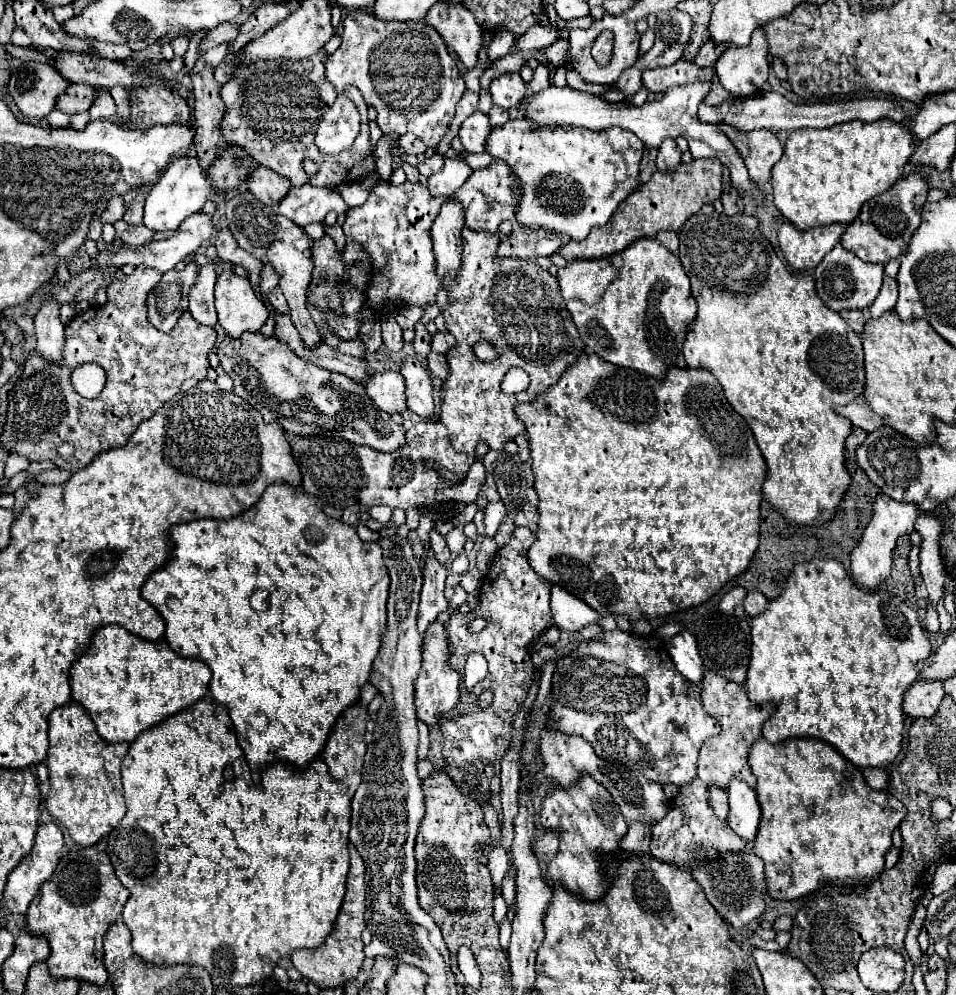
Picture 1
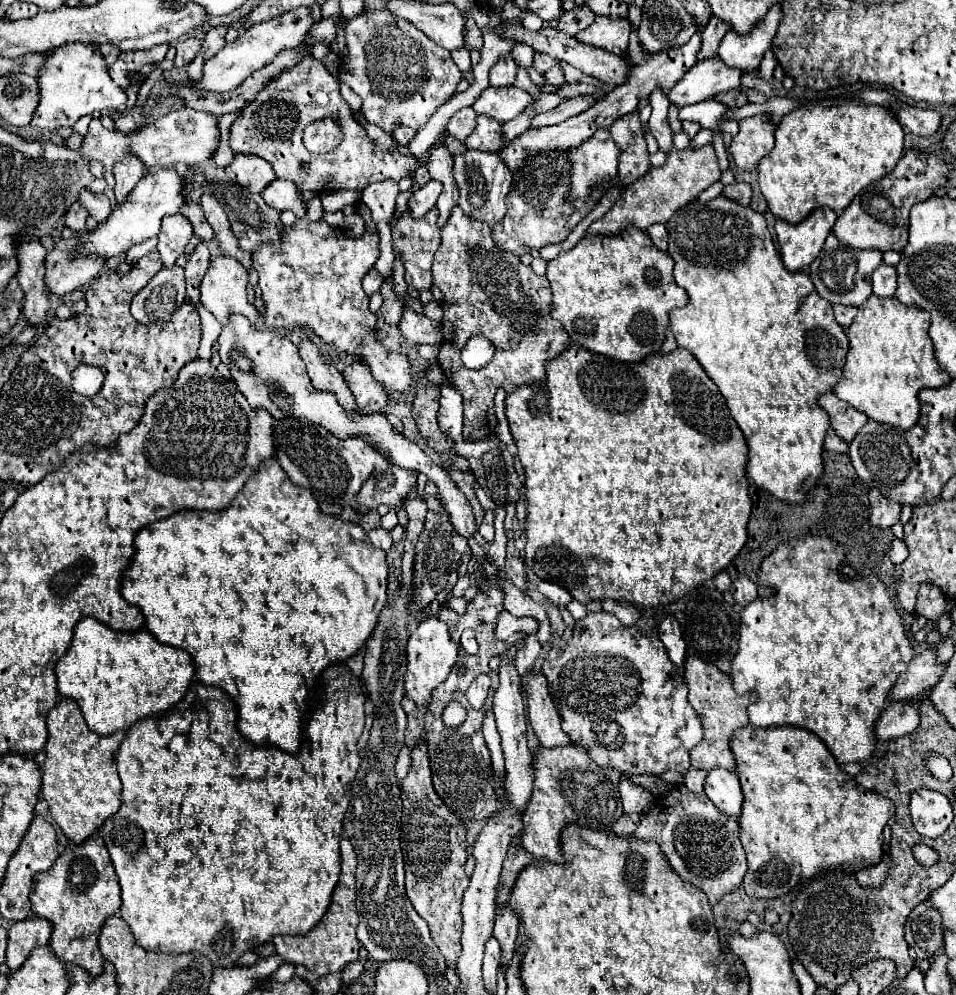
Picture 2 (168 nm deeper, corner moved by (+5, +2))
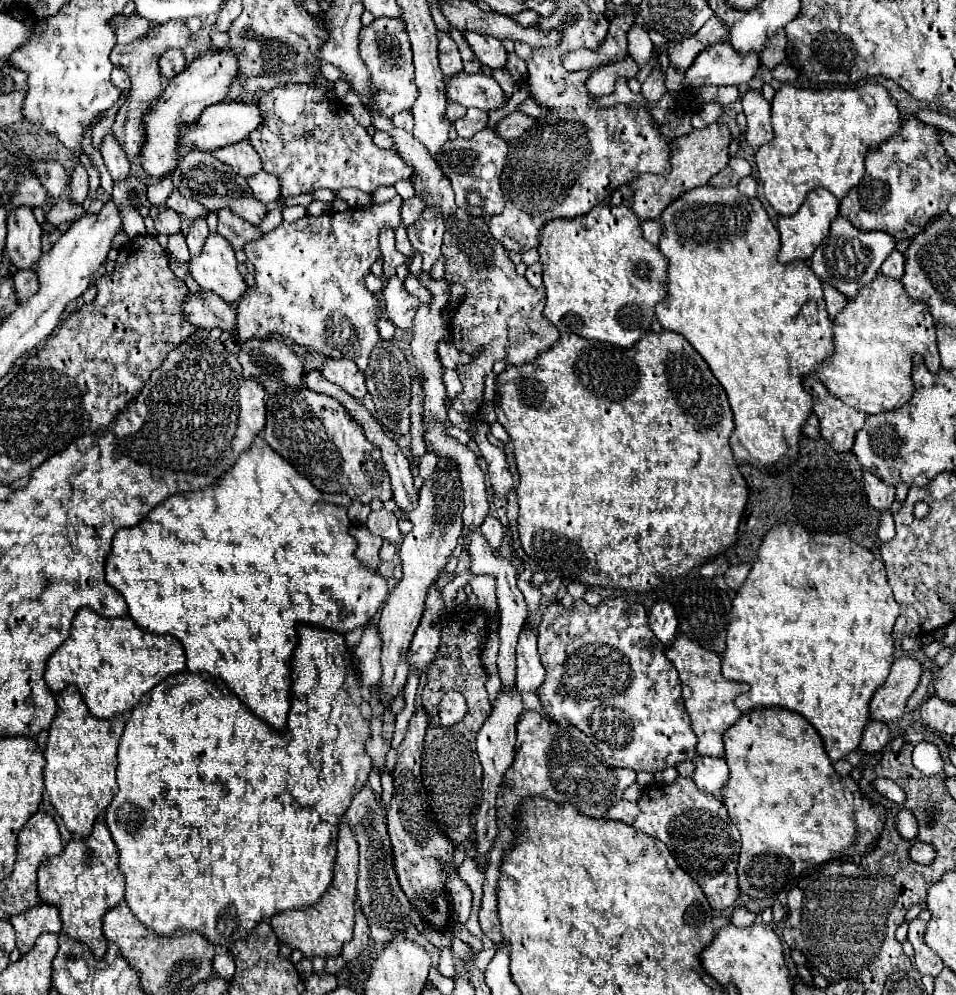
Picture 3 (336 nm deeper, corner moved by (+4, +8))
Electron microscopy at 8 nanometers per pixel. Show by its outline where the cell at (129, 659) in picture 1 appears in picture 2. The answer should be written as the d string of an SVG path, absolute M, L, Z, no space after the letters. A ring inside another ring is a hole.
M84 618L74 626L70 648L64 658L56 662L54 674L58 692L64 698L72 698L78 702L88 728L96 734L112 734L116 730L128 730L134 722L150 714L164 712L172 704L180 702L194 678L194 662L190 654L186 654L186 650L170 648L156 642L156 638L146 628L140 628L136 632L118 632L94 618Z

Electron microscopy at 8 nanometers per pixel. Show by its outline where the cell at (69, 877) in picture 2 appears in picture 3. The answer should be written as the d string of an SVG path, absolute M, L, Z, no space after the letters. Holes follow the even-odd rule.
M103 814L97 816L91 836L83 840L71 840L59 856L43 862L39 866L39 898L45 904L57 906L63 928L61 936L69 940L83 942L91 948L93 956L101 960L107 952L107 940L101 932L101 922L107 910L115 908L123 900L123 876L117 870L117 848L111 840L109 828L103 820Z

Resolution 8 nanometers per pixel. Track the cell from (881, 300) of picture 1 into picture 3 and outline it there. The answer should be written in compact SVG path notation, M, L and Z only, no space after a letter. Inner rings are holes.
M893 250L893 252L887 256L887 260L883 262L883 266L881 266L881 274L899 280L899 278L903 276L903 262L905 262L903 254L897 252L897 250Z

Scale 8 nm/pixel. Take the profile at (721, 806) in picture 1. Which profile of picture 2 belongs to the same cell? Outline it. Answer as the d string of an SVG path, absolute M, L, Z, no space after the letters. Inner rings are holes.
M690 768L690 770L684 774L684 786L686 786L688 790L692 790L694 794L704 794L704 792L702 792L704 778L706 778L706 770Z

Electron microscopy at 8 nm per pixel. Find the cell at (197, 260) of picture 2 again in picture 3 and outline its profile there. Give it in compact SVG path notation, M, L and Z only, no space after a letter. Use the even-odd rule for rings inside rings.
M195 220L189 234L187 234L187 246L189 246L189 252L191 256L199 256L199 252L203 250L203 244L205 244L205 238L209 236L209 230L207 230L207 222L205 220Z

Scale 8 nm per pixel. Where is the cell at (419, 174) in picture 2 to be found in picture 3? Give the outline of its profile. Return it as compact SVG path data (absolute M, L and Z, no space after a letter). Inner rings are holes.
M395 196L387 204L371 204L367 208L347 208L345 212L331 212L321 216L303 216L297 222L281 222L275 230L261 234L261 238L245 244L247 260L255 266L255 286L237 306L239 342L259 336L269 338L279 334L291 338L299 346L329 358L349 358L361 372L367 370L369 356L379 342L377 320L381 318L379 300L367 290L365 276L373 262L379 260L379 234L383 228L397 228L401 222L403 198Z

